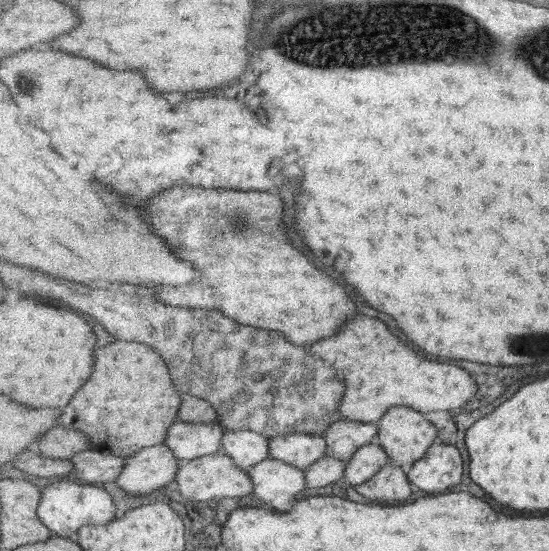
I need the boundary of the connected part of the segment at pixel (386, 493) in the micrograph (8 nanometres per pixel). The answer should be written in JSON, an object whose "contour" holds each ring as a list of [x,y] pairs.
{"contour":[[[388,464],[364,484],[355,485],[356,491],[374,503],[378,500],[404,501],[412,496],[408,474],[394,464]]]}

